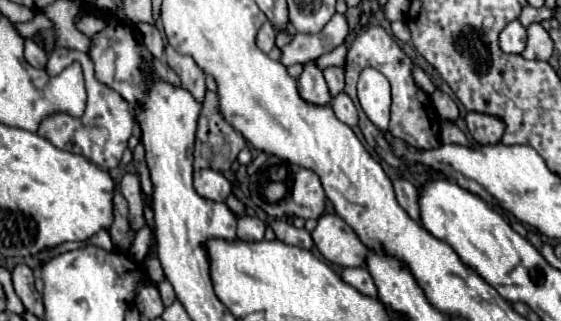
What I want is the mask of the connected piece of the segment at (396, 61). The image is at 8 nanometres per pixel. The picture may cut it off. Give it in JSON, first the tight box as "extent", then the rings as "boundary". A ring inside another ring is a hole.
{"extent":[344,26,440,150],"boundary":[[[368,26],[354,38],[352,46],[348,48],[346,56],[346,88],[344,92],[358,104],[356,98],[356,82],[360,72],[370,66],[382,72],[392,88],[392,106],[390,106],[390,134],[394,138],[400,138],[404,144],[416,148],[416,150],[430,150],[440,146],[440,118],[436,122],[436,112],[432,106],[430,96],[416,84],[412,76],[412,60],[400,50],[400,46],[394,42],[394,38],[380,26]]]}

